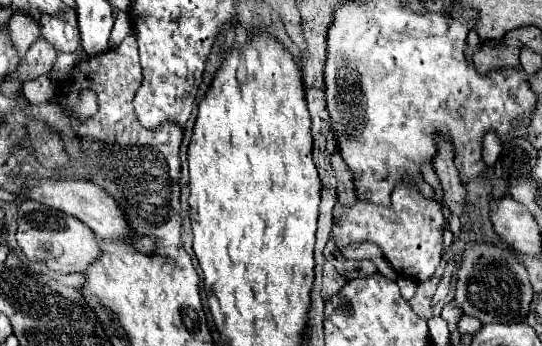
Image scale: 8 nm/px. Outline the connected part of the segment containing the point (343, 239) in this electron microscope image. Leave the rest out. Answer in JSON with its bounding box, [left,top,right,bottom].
[330,184,446,282]

